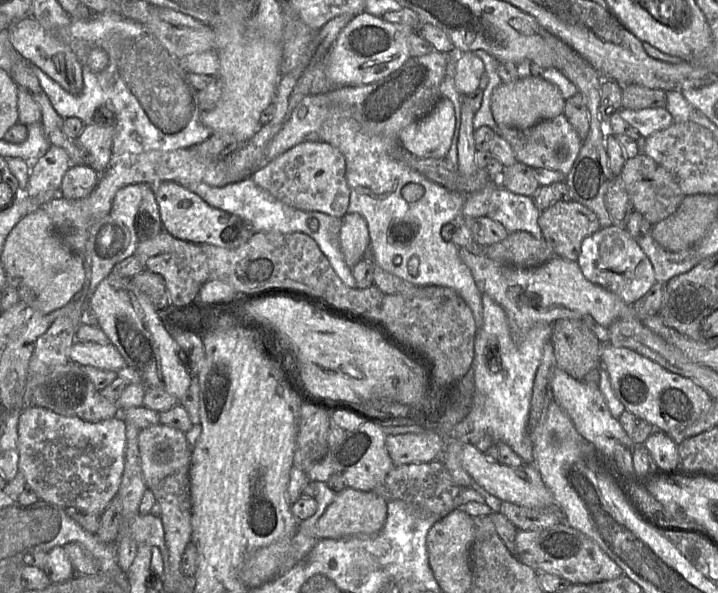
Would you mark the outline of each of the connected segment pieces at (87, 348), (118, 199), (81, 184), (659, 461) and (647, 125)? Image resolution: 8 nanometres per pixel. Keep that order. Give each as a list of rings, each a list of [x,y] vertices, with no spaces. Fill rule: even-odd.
[[[76,340],[69,355],[70,361],[80,366],[93,366],[115,372],[127,366],[126,361],[112,343],[100,345],[94,342]]]
[[[136,183],[136,184],[130,184],[130,185],[124,186],[116,192],[113,198],[110,214],[115,220],[120,221],[126,226],[126,228],[129,231],[130,236],[129,236],[129,245],[122,253],[116,255],[117,261],[112,265],[111,270],[113,270],[114,266],[117,263],[135,254],[136,246],[138,244],[138,238],[137,238],[135,228],[134,228],[134,219],[135,219],[135,215],[137,213],[137,210],[139,208],[139,205],[142,199],[141,184],[146,184],[146,183]]]
[[[72,165],[65,173],[59,190],[62,198],[80,199],[97,186],[100,173],[88,165]]]
[[[655,429],[646,439],[644,446],[656,464],[659,474],[679,465],[678,444],[668,434]]]
[[[622,108],[617,114],[645,138],[674,123],[672,115],[665,108],[648,108],[639,111]]]

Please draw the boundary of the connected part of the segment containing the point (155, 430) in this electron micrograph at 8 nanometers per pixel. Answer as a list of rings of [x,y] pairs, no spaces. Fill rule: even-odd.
[[[161,423],[140,430],[138,448],[144,480],[154,494],[155,503],[160,507],[159,516],[169,553],[169,567],[177,570],[180,567],[182,552],[190,542],[192,534],[189,478],[192,448],[185,433]]]

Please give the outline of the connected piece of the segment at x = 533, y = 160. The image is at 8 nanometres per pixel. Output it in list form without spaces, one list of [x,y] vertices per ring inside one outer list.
[[[564,115],[543,120],[527,129],[499,126],[496,134],[505,139],[512,147],[516,160],[535,168],[556,170],[568,175],[579,155],[582,140]]]

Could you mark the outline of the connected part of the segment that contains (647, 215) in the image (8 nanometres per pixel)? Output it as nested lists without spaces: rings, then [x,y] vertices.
[[[638,154],[627,159],[620,177],[625,184],[634,210],[652,226],[674,214],[685,197],[676,177],[645,154]]]

